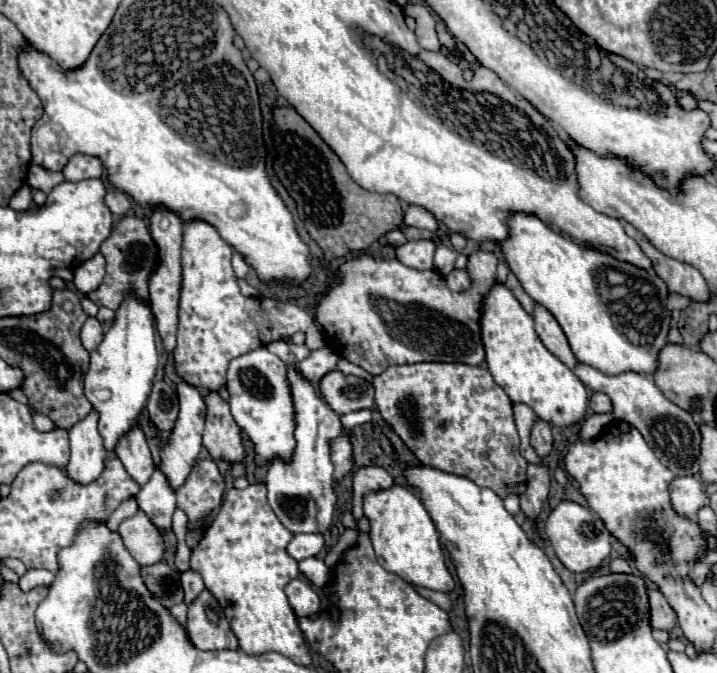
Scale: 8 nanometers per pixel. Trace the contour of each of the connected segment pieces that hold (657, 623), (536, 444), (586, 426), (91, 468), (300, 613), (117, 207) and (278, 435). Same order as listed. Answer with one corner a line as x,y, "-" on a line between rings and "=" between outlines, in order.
648,585
650,603
650,627
670,631
676,625
676,615
656,585
=
536,419
534,427
532,427
532,437
530,437
532,447
536,449
536,453
540,457
546,457
552,451
552,429
550,423
544,419
=
594,413
594,415
588,415
582,423
580,423
580,439
586,439
586,441
592,441
600,435
600,431
612,421
612,413
=
94,409
70,429
72,457
66,469
72,479
78,479
78,483
92,483
102,473
106,461
106,447
98,433
98,419
100,415
=
294,579
286,585
286,597
290,601
290,607
294,609
296,617
312,617
322,611
320,595
312,589
312,585
306,579
=
110,187
108,195
106,195
106,205
110,207
110,211
116,217
124,217
130,211
130,197
124,191
=
258,347
232,359
226,379
232,417
254,443
256,463
266,465
278,457
288,461
294,451
294,405
286,383
286,363
266,347

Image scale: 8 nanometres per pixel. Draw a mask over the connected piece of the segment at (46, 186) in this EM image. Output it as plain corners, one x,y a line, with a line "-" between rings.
32,163
30,169
28,169
28,179
26,183
32,187
32,189
40,189
44,193
50,193
58,183
62,183
62,173
56,173
56,171
48,171
44,169
42,165
36,165

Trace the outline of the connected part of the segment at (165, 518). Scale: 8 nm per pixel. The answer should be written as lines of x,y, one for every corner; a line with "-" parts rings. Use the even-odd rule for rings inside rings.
156,469
146,485
142,485
136,495
138,507
148,515
148,519
162,531
166,551
176,553
178,541
172,531
172,513
176,509
176,493
168,487
166,477

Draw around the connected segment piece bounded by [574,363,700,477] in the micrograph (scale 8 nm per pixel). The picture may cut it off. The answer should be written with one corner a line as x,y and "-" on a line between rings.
578,363
574,373
590,391
602,391
612,399
612,413
616,419
622,419
636,427
654,455
660,459
664,467
668,467
674,475
698,475
698,453
700,453
700,431
692,421
692,415
680,409
676,403
668,401
662,391
656,387
650,375
638,375
626,371
622,375
604,375
590,365

